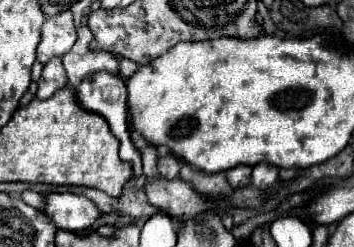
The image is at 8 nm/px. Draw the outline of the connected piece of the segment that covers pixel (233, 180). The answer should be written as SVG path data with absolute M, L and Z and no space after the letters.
M236 166L236 168L232 168L232 170L226 172L228 184L230 184L232 188L250 186L250 176L252 176L252 168L250 168L250 166Z

